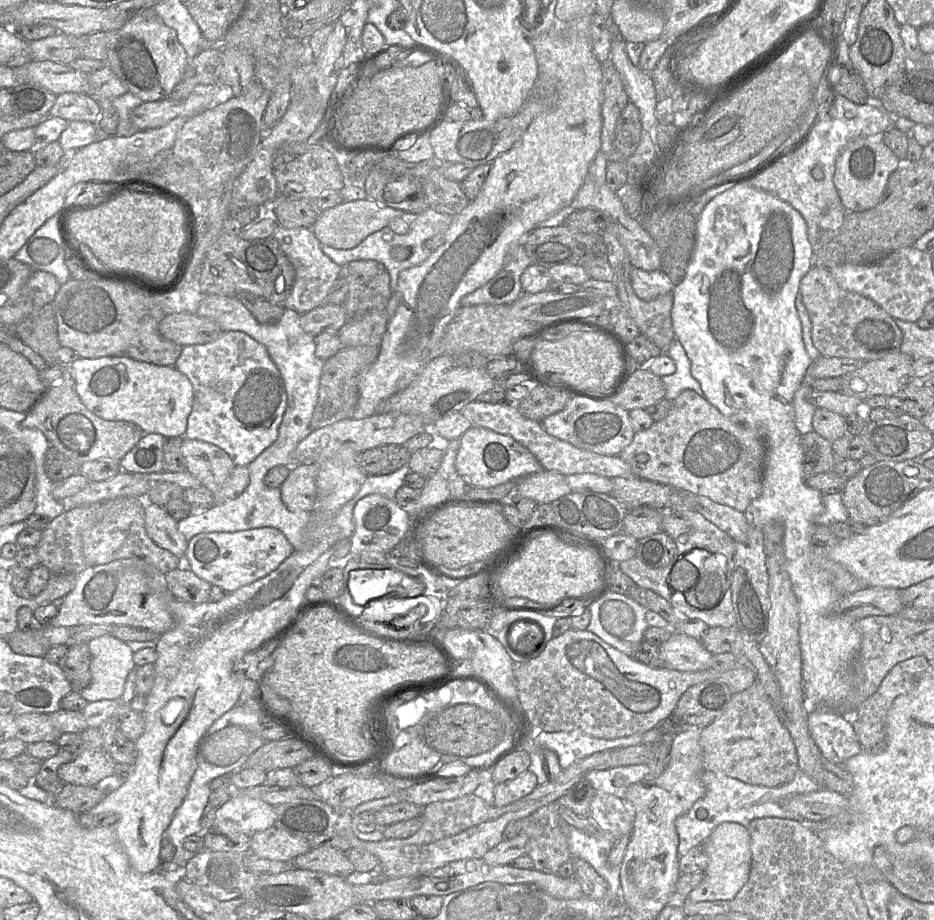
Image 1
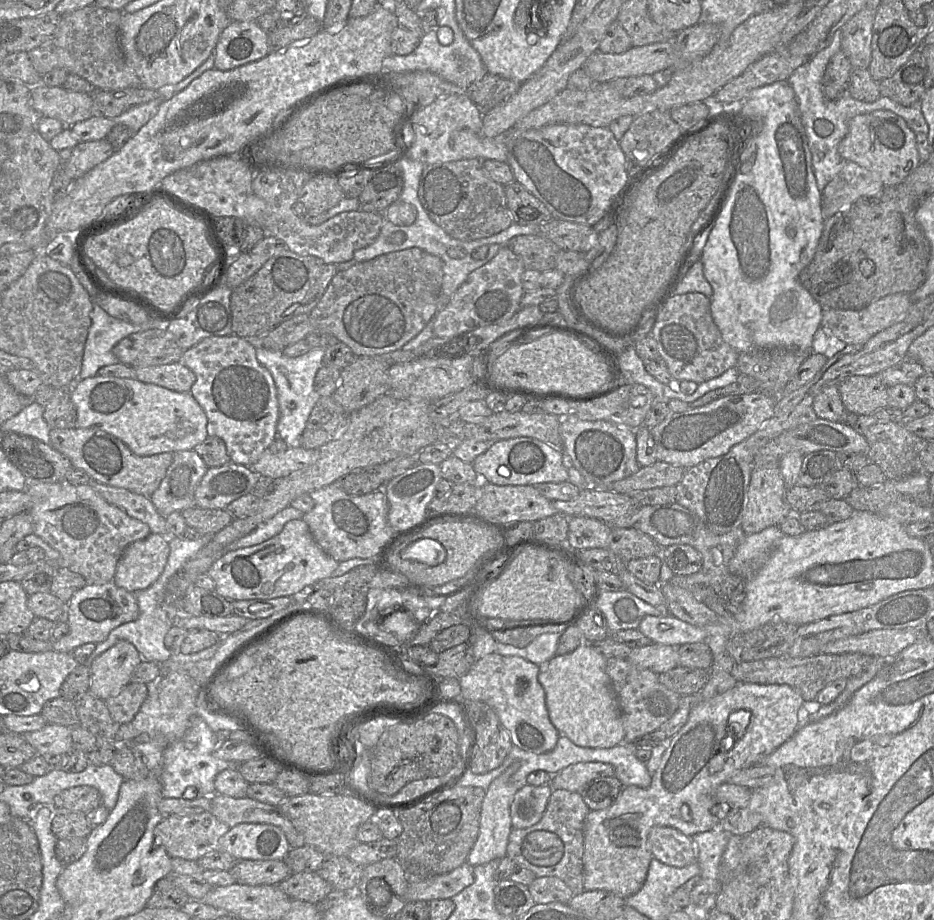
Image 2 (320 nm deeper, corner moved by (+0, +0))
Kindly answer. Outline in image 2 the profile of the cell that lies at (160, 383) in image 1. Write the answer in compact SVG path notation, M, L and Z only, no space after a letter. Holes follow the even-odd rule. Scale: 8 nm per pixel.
M95 375L74 386L71 400L77 410L77 427L105 431L124 442L138 456L193 450L208 437L206 413L190 392L172 391L136 378Z

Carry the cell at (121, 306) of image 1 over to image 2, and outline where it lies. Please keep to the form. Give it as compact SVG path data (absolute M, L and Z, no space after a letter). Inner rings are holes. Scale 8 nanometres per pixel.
M181 362L164 365L133 367L135 378L176 392L190 392L195 382L195 374Z

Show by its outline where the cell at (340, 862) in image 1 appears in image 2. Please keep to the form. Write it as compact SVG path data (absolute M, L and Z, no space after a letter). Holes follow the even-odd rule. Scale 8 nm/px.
M318 872L291 873L278 886L292 900L312 904L319 903L332 889Z

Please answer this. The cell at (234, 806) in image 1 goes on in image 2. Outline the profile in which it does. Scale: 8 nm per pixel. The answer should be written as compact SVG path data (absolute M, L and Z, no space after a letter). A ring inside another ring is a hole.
M240 823L219 840L223 850L237 860L283 860L291 849L284 832L264 823Z

